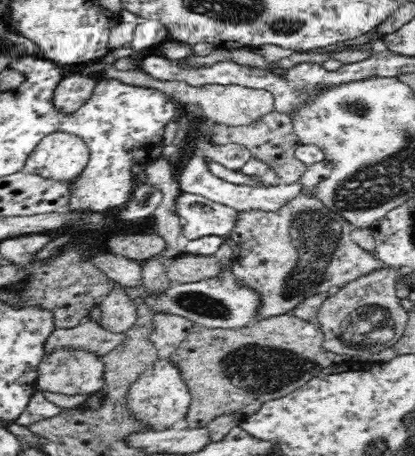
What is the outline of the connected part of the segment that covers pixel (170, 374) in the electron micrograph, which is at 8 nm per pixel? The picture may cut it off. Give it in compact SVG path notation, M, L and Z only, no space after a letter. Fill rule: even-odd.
M170 358L158 359L130 385L125 402L136 421L144 423L147 428L165 430L173 428L179 419L186 417L192 395L175 362Z

